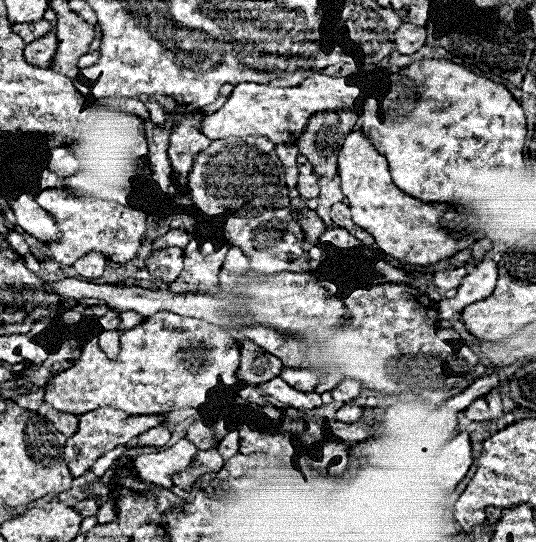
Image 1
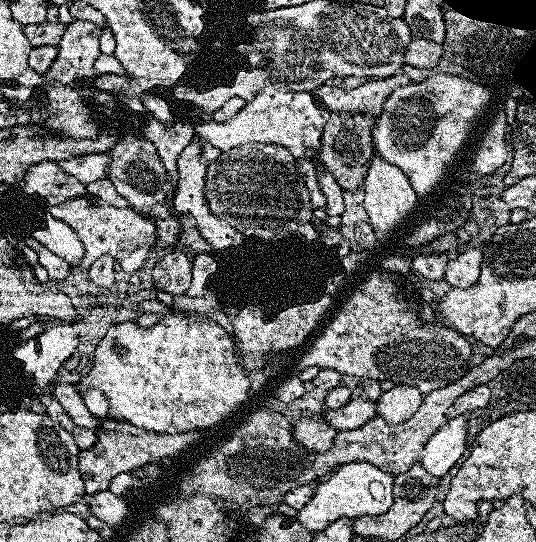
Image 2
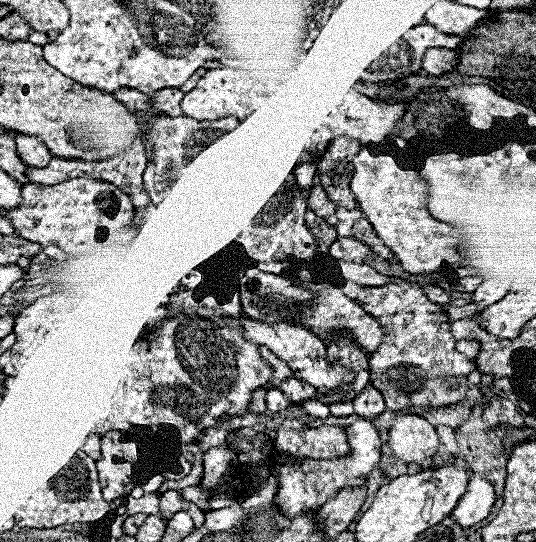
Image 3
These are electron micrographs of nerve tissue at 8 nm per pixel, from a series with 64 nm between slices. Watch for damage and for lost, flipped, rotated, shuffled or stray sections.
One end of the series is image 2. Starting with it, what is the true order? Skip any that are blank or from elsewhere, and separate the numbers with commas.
2, 1, 3

